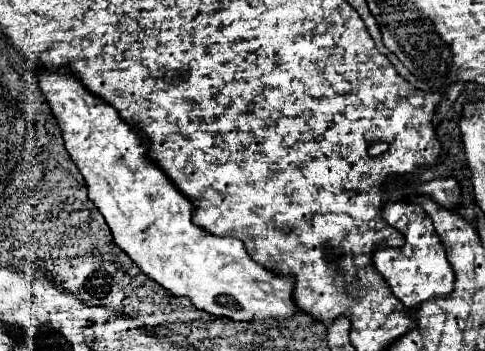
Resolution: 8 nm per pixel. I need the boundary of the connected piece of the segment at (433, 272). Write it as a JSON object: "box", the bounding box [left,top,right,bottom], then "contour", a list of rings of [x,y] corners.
{"box":[373,202,453,308],"contour":[[[389,202],[382,207],[382,217],[393,228],[397,228],[405,236],[405,244],[401,248],[379,248],[373,252],[373,268],[383,276],[389,284],[393,296],[407,308],[415,308],[421,302],[433,296],[447,296],[453,290],[453,268],[447,260],[445,246],[439,240],[433,222],[425,214],[419,204],[409,202]]]}

